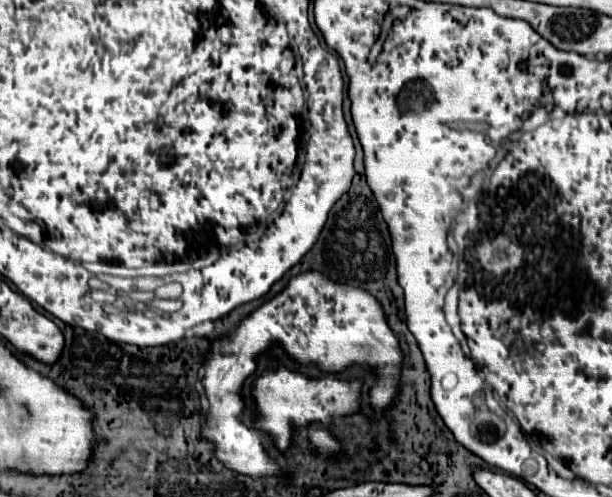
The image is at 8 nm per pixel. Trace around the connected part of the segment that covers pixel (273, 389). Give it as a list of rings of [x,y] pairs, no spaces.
[[[277,366],[273,370],[265,370],[255,380],[253,396],[257,400],[259,422],[257,428],[271,432],[277,438],[279,450],[285,450],[291,440],[291,426],[301,426],[307,422],[327,420],[331,416],[343,416],[357,410],[361,382],[345,382],[341,378],[321,378],[309,380],[303,374],[289,370],[285,366]]]

